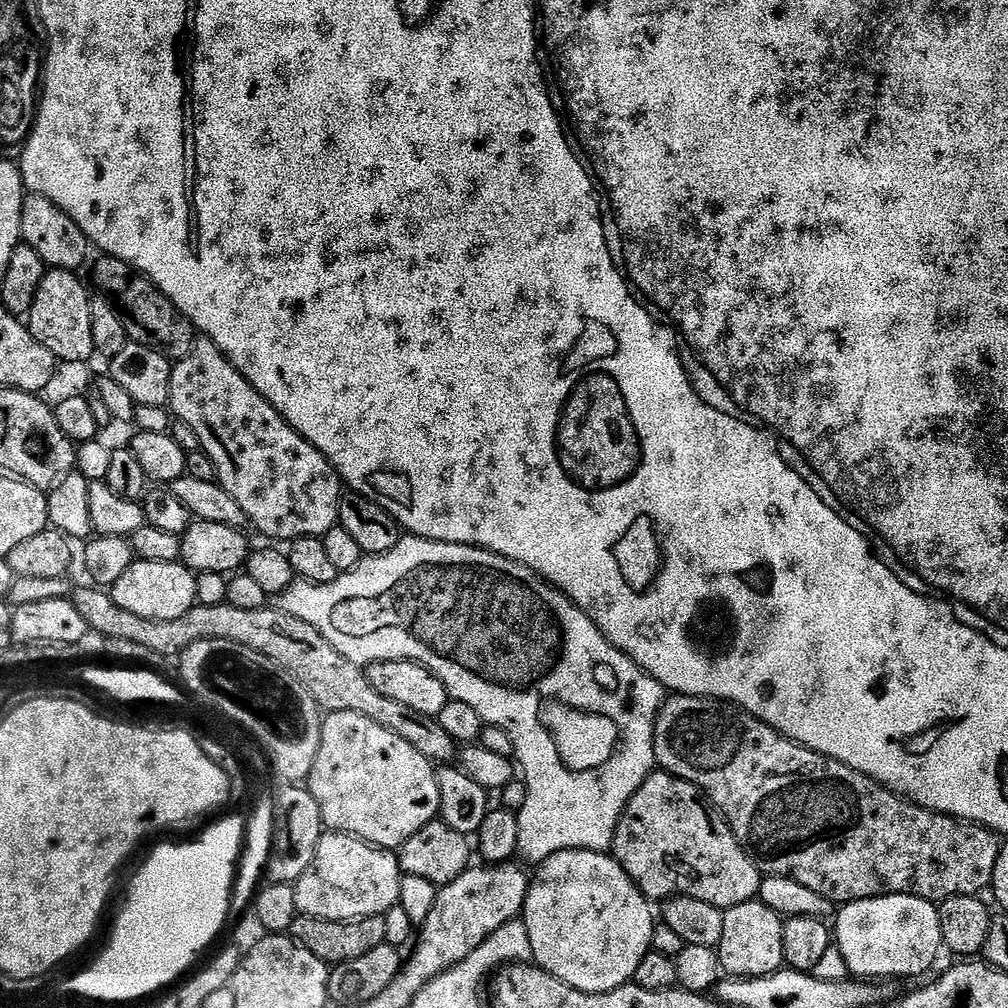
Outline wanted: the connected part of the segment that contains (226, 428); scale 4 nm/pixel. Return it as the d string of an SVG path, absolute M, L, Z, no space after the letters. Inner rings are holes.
M207 338L197 339L196 345L190 350L190 354L186 358L173 363L168 404L170 405L171 415L182 425L189 427L195 434L199 451L205 452L210 458L220 487L226 490L226 494L230 494L230 498L234 498L234 502L238 502L238 506L242 506L242 510L248 515L248 524L251 527L256 527L262 535L269 536L272 539L269 541L280 542L276 540L285 540L285 542L291 542L301 540L307 536L322 538L331 528L337 527L340 519L342 481L340 475L336 472L336 467L306 438L298 435L278 414L278 410L274 410L274 406L270 406L270 402L266 402L266 398L262 398L262 394L258 394L258 390L254 390L254 386L250 386L250 382L246 382L243 374L221 354L213 340Z

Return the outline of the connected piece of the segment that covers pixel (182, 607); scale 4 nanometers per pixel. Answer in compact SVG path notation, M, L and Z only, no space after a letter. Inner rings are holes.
M133 559L130 570L110 586L110 594L122 610L138 614L138 618L150 618L154 622L170 622L170 618L182 618L196 607L197 573L183 562L146 562Z

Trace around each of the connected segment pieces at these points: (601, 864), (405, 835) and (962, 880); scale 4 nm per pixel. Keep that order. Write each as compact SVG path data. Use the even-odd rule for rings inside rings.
M566 850L554 854L550 858L539 861L540 868L531 877L528 886L528 897L524 903L524 911L522 919L526 930L530 934L530 950L532 951L532 960L545 972L549 972L554 978L558 978L562 982L566 982L566 986L574 986L574 990L582 990L583 992L609 992L615 988L621 988L623 984L629 983L635 977L638 970L638 962L642 962L642 958L646 958L646 954L652 947L652 931L656 929L657 921L652 920L652 908L647 896L643 896L639 886L633 882L626 874L626 870L622 870L622 866L611 855L602 852L587 852L586 850Z
M329 712L323 717L318 754L314 758L306 787L312 793L314 802L318 802L318 810L322 810L327 831L357 836L359 840L365 840L377 848L399 849L411 836L418 834L422 826L440 815L440 795L433 761L418 754L418 750L414 750L410 742L398 738L398 734L353 712Z
M669 695L664 701L660 715L656 718L656 733L654 734L656 747L656 762L663 771L672 776L682 778L686 782L698 785L708 797L711 807L717 808L732 827L736 841L744 847L744 851L756 861L764 876L781 876L800 882L806 890L820 894L834 906L853 904L859 900L869 900L879 896L917 896L923 900L939 902L949 900L952 896L979 897L980 891L987 889L994 878L994 866L1000 857L1002 847L1001 837L990 828L982 824L974 824L958 820L954 816L944 816L941 812L932 812L929 808L919 808L911 800L897 796L895 792L885 788L876 780L871 780L866 774L846 766L842 762L823 756L787 740L781 732L775 732L768 724L762 723L749 712L741 712L739 708L718 700L709 700L702 696Z

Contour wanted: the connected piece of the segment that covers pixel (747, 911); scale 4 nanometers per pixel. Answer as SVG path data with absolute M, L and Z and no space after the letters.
M759 898L727 909L722 922L722 942L718 949L721 969L732 978L769 976L772 972L781 971L785 967L782 954L783 929L784 920Z

